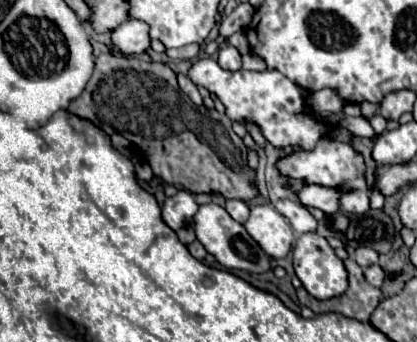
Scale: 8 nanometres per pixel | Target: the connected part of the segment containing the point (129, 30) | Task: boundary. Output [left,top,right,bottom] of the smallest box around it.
[113,19,151,55]

